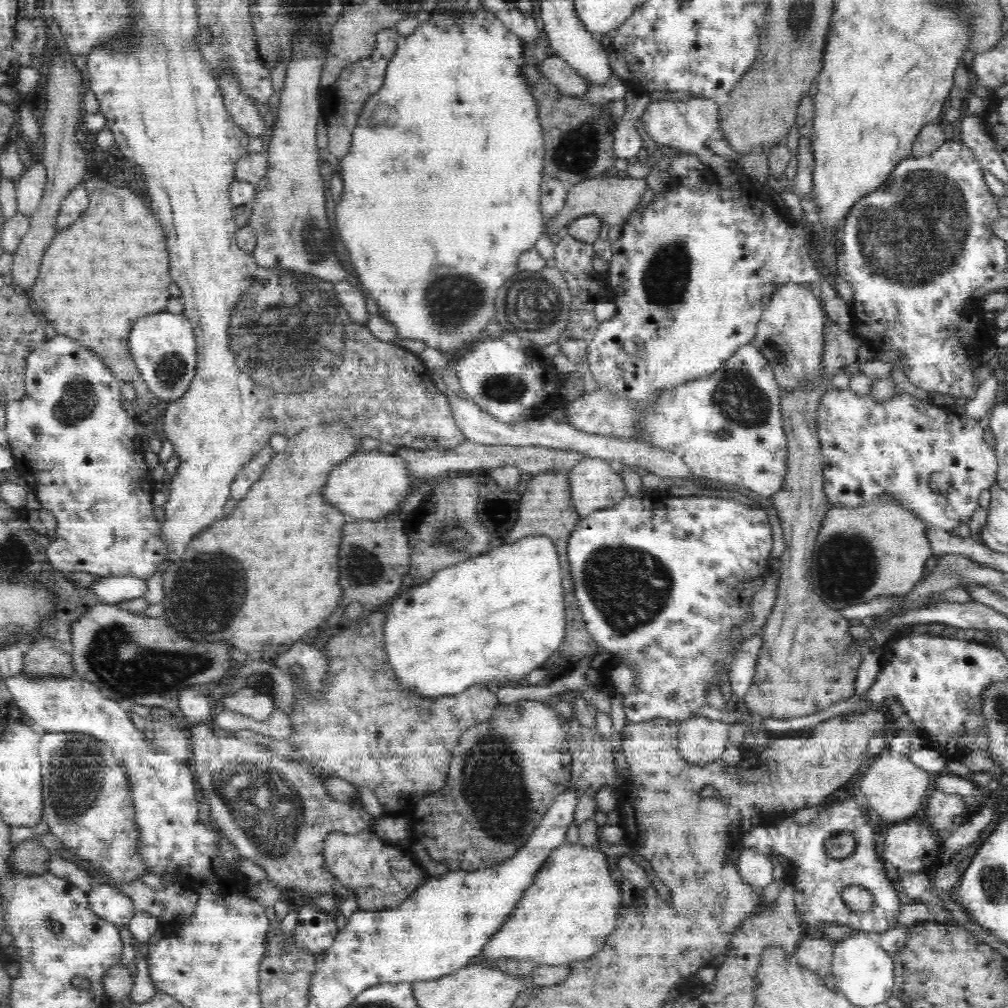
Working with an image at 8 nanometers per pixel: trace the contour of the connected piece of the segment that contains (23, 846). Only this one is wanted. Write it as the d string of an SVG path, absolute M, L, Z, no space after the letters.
M28 838L16 847L16 852L10 860L10 866L18 874L43 875L47 872L50 856L52 852L40 844L37 838Z

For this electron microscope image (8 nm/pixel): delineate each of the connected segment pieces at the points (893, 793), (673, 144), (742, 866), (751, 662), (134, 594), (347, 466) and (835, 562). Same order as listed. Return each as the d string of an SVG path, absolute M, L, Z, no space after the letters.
M884 750L869 761L870 766L860 780L860 792L866 796L868 806L880 814L885 827L910 820L933 788L932 774L916 766L908 755L900 755L893 750Z
M691 97L690 100L682 102L670 102L662 100L657 102L646 102L646 110L641 116L641 125L648 132L653 145L663 145L682 153L691 152L696 155L701 163L711 172L716 172L724 184L736 184L739 175L735 173L736 164L726 161L726 158L716 155L710 148L705 147L706 142L720 128L720 102L705 97Z
M743 848L740 857L734 862L744 882L759 889L774 883L772 868L775 861L757 849Z
M761 634L752 636L736 652L734 659L731 660L731 671L729 681L733 690L734 699L739 704L746 696L756 672L756 662L758 655L761 654L763 646L763 636Z
M120 576L120 577L100 577L100 580L96 582L96 584L92 584L92 586L87 586L88 588L92 588L92 595L98 596L100 599L100 603L108 604L108 605L117 605L124 600L131 600L132 598L142 597L148 590L148 586L146 583L146 579L142 579L140 577L132 577L132 576Z
M371 450L354 454L340 462L328 474L328 488L324 488L324 500L332 500L348 519L376 520L399 514L404 498L412 488L410 465L400 456Z
M888 495L854 508L831 506L826 511L813 545L811 577L815 584L815 594L829 608L838 612L842 608L876 598L898 598L908 594L923 580L934 556L932 543L926 535L926 523L914 511L908 510L908 507L896 502L896 499L888 498Z

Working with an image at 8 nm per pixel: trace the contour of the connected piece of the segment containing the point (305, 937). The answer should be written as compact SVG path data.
M299 907L297 912L296 943L300 948L308 952L325 952L332 946L334 939L338 936L339 930L336 922L322 910L316 908Z

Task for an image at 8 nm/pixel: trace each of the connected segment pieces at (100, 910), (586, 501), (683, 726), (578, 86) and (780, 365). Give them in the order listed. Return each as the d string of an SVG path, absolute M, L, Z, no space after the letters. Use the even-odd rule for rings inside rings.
M97 883L87 897L92 912L118 928L127 929L128 922L137 912L133 900L112 885Z
M584 458L569 471L572 504L580 517L615 505L626 495L622 478L601 458Z
M704 717L680 722L677 748L691 764L712 764L720 759L728 746L730 724Z
M552 55L542 60L538 65L539 72L543 73L543 77L551 80L551 83L564 96L589 94L585 82L581 80L578 73L563 58Z
M782 284L772 294L751 343L770 361L781 392L792 392L794 388L816 381L821 376L828 318L825 316L823 304L820 299L816 299L817 296L812 293L808 284Z

